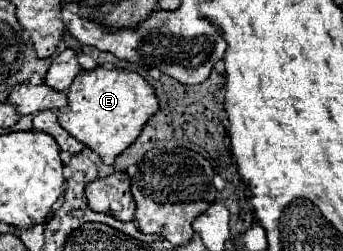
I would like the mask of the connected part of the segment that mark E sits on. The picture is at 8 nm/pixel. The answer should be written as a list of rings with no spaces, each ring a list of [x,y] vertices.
[[[100,66],[76,76],[68,88],[68,106],[58,110],[58,122],[68,134],[90,146],[104,164],[112,164],[114,158],[138,138],[142,126],[156,110],[158,98],[154,88],[140,74],[128,70],[106,70]]]

